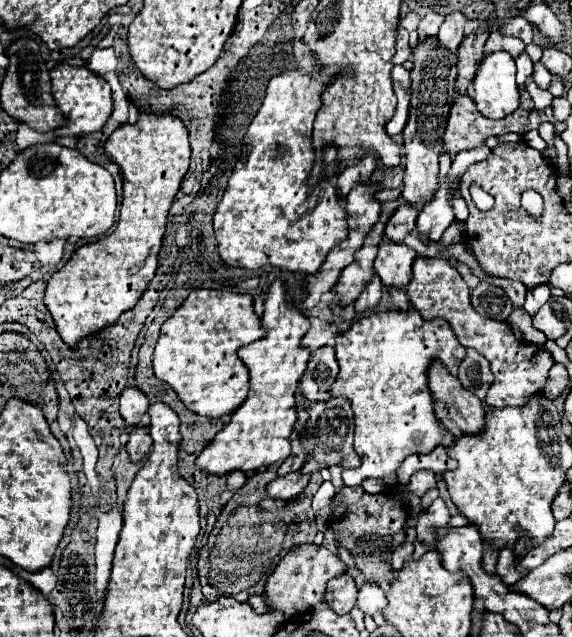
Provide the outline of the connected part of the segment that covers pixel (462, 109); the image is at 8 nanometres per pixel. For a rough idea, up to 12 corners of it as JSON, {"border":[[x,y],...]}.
{"border":[[469,95],[451,105],[443,135],[447,155],[483,145],[489,135],[523,133],[533,111],[521,107],[503,119],[481,115]]}

